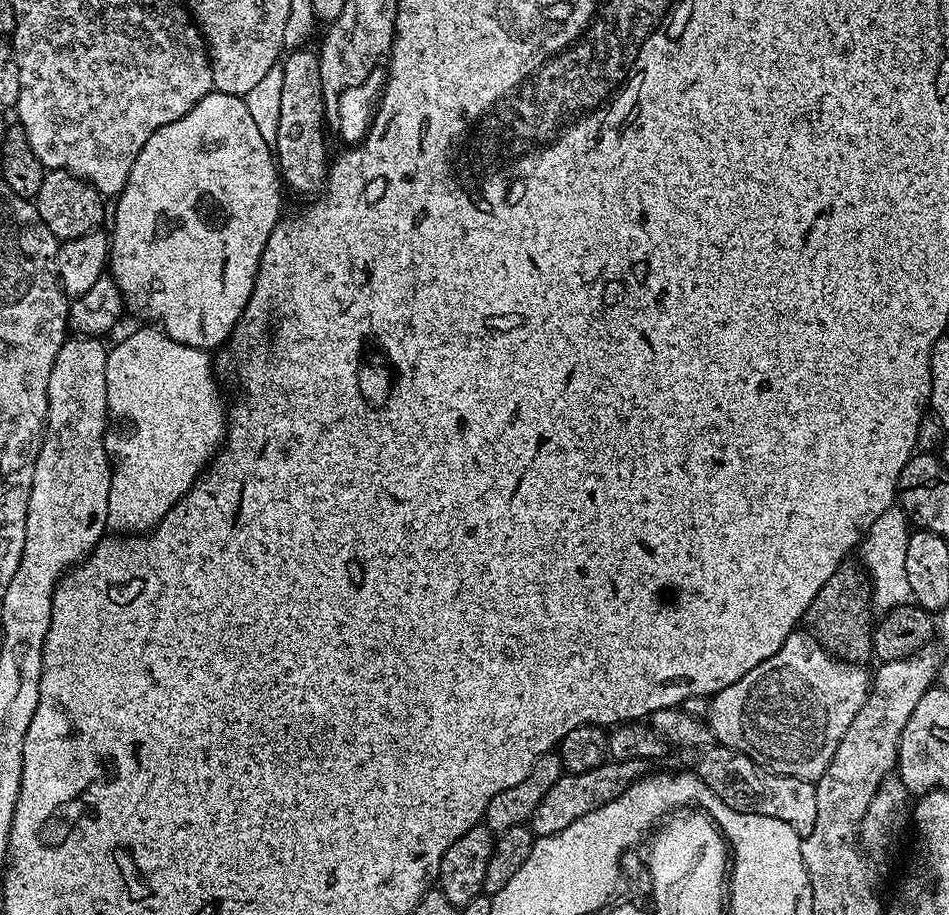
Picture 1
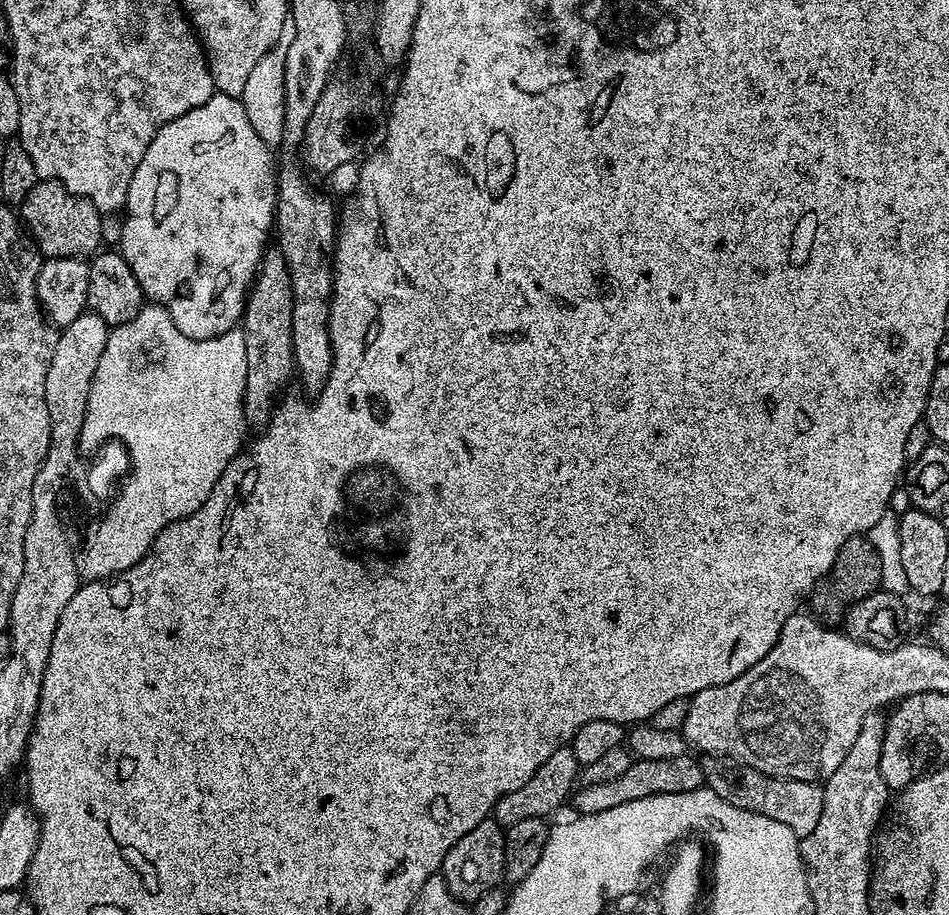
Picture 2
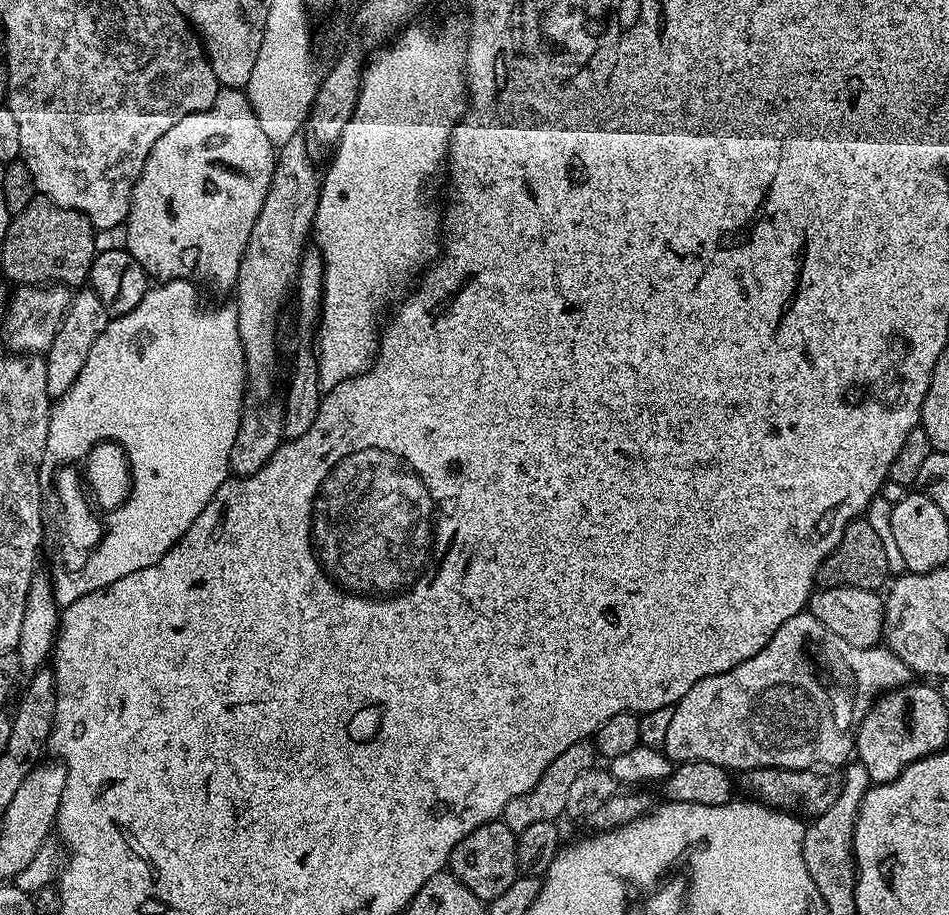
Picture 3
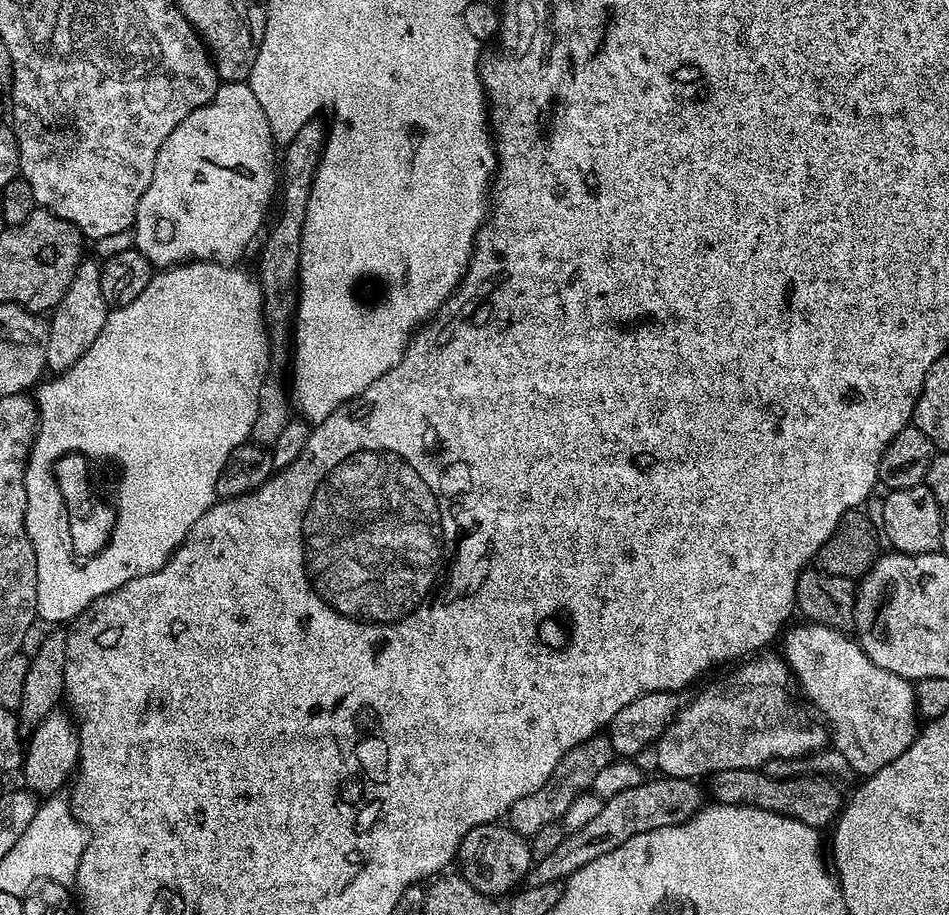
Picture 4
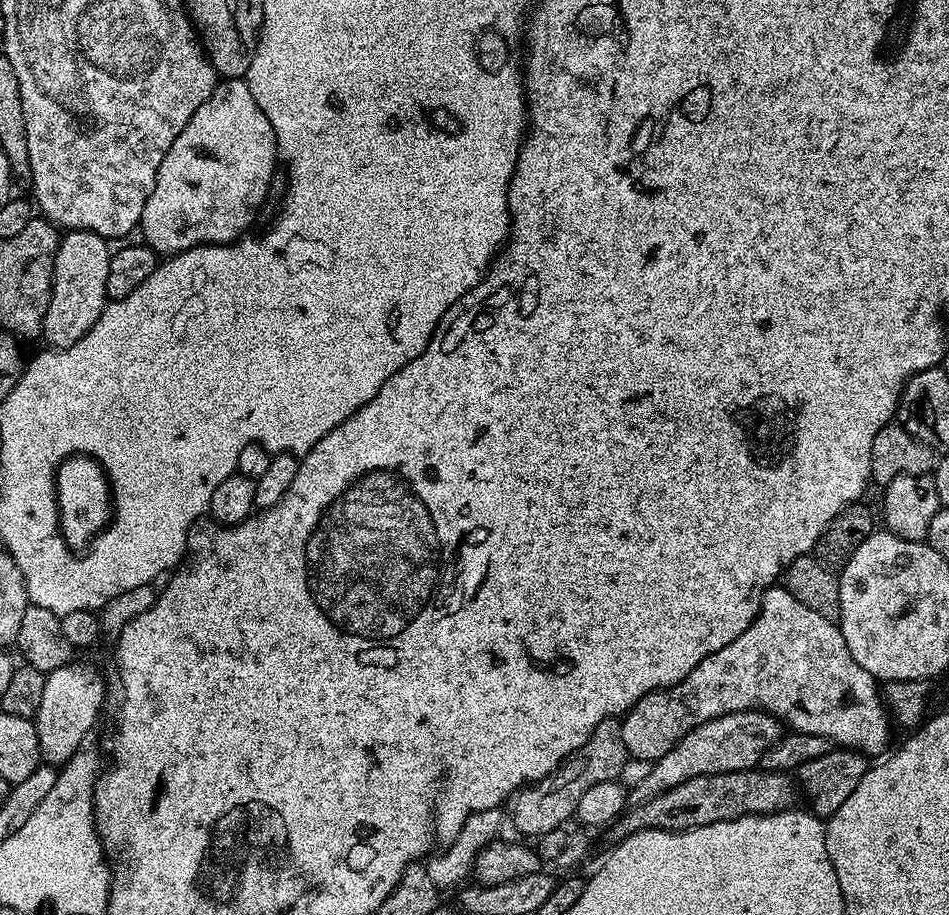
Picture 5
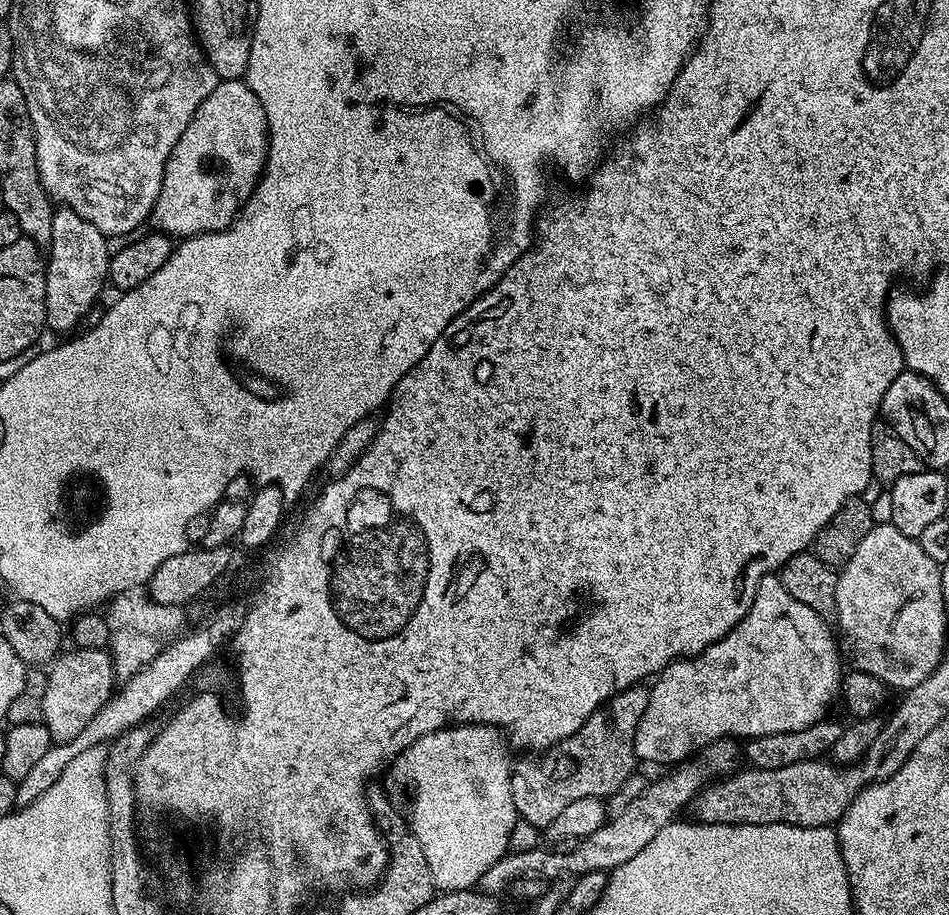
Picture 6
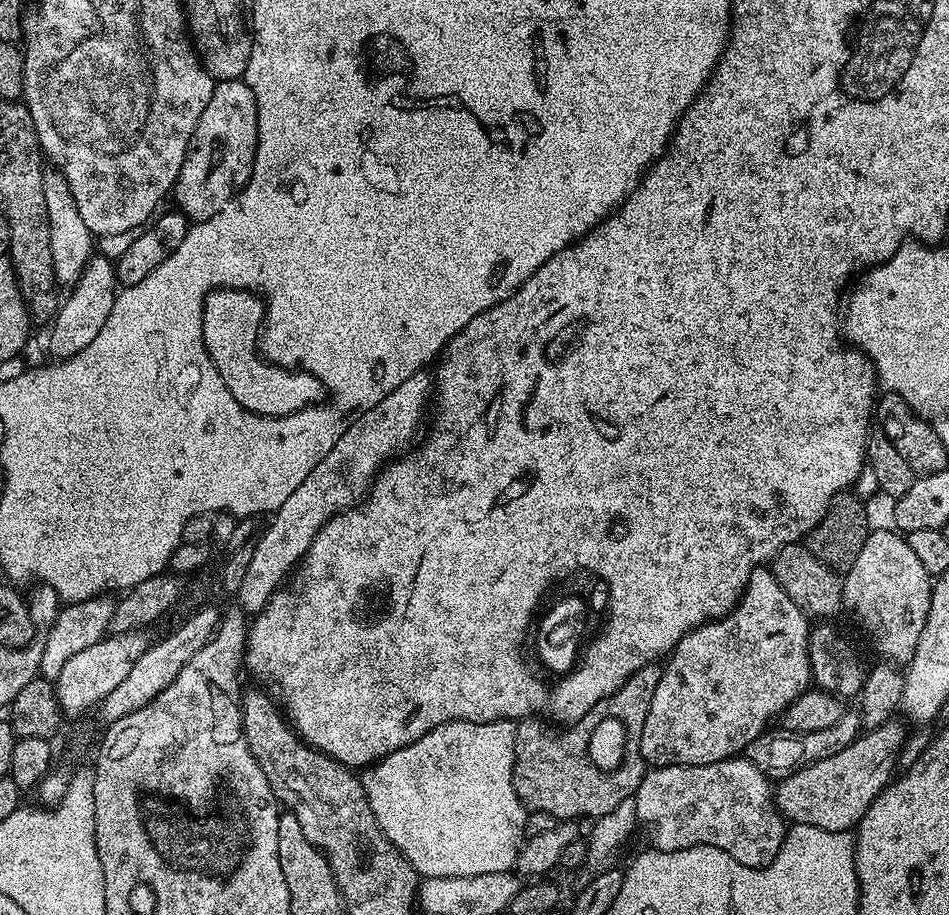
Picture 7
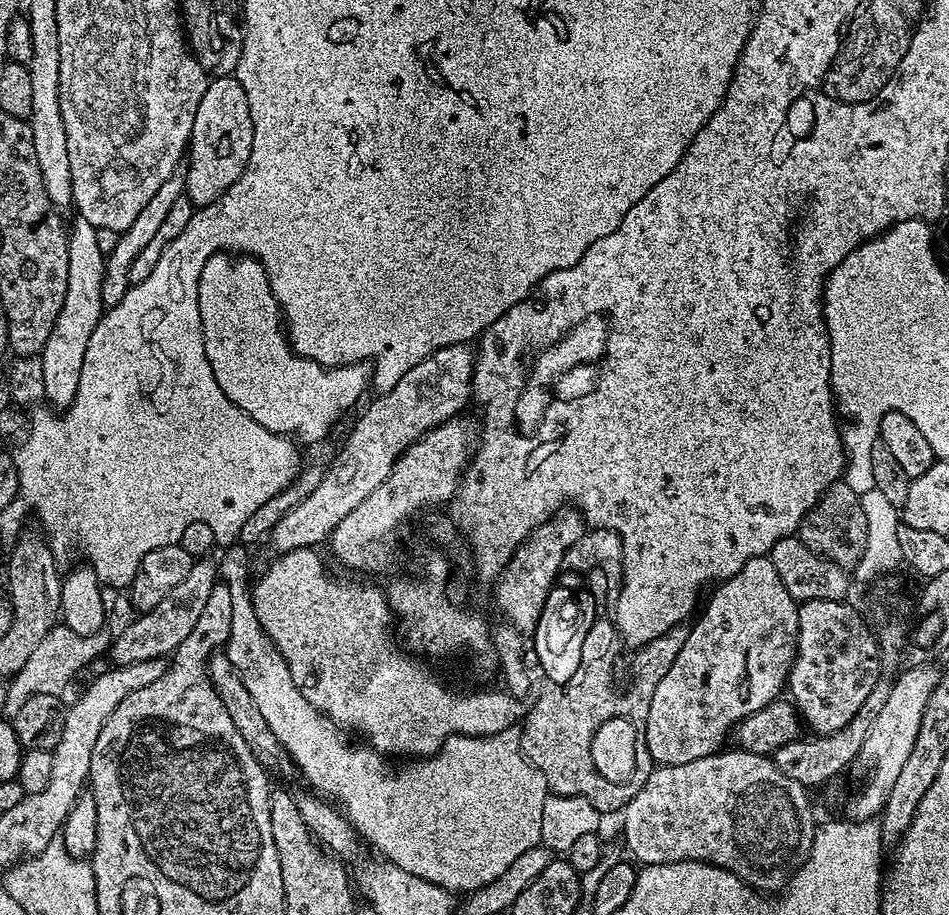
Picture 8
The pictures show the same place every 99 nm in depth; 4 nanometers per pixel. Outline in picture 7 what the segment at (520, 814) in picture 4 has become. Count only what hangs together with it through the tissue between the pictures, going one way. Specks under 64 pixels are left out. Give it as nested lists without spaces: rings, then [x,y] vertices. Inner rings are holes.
[[[659,663],[642,666],[642,670],[635,672],[613,696],[607,696],[600,703],[600,712],[620,712],[621,719],[630,727],[630,740],[626,744],[626,755],[629,758],[623,760],[616,769],[596,766],[588,757],[580,756],[580,752],[576,752],[576,748],[580,748],[576,740],[572,740],[568,756],[560,756],[560,760],[556,760],[555,727],[540,718],[525,718],[517,723],[514,738],[516,765],[512,771],[512,781],[525,809],[545,812],[560,822],[572,822],[577,819],[575,816],[597,818],[609,814],[620,802],[635,797],[646,771],[640,743],[636,741],[636,728],[646,726],[650,698],[654,698],[661,671]]]

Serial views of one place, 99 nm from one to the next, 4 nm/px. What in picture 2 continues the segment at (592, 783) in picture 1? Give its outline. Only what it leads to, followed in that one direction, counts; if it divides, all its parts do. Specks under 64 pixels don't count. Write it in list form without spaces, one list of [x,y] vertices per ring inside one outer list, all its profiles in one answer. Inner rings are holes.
[[[685,752],[672,759],[635,759],[618,778],[577,787],[574,792],[575,811],[582,816],[602,814],[602,810],[611,810],[613,806],[622,806],[626,802],[635,802],[636,799],[652,797],[654,794],[689,793],[690,790],[701,788],[704,784],[703,765],[695,755],[691,755]]]

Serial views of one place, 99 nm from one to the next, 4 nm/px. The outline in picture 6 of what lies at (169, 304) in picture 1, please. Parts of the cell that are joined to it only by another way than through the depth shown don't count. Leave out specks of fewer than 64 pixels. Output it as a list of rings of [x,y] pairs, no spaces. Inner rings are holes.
[[[243,79],[220,80],[216,89],[204,99],[194,118],[182,130],[182,138],[174,146],[166,162],[162,178],[162,190],[152,208],[151,223],[165,236],[187,238],[207,232],[221,232],[229,228],[240,213],[240,207],[248,201],[256,184],[264,175],[264,163],[268,157],[268,123],[262,110],[262,102],[250,90]]]

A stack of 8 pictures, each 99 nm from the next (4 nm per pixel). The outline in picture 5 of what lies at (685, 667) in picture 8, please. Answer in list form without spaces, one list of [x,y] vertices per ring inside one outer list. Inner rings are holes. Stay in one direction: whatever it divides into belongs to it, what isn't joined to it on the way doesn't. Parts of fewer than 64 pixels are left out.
[[[773,586],[760,599],[760,612],[754,622],[750,622],[750,626],[746,626],[746,630],[730,642],[730,646],[722,646],[722,650],[702,658],[702,662],[698,662],[686,678],[668,688],[646,694],[624,713],[620,720],[622,742],[629,757],[641,762],[655,762],[691,728],[702,726],[702,722],[717,720],[719,716],[731,712],[753,710],[782,718],[791,731],[818,734],[831,740],[833,745],[863,753],[868,758],[881,755],[879,752],[887,746],[888,735],[893,728],[881,685],[851,657],[839,623],[831,616],[823,616],[818,610],[810,610],[810,606],[802,606],[802,602],[798,602],[798,598],[794,598],[787,588]]]

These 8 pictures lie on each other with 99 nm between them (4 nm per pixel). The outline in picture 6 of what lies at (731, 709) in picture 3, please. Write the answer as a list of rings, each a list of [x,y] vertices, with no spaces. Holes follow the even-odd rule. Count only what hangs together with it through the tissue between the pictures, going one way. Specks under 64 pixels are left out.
[[[725,738],[707,744],[704,751],[695,758],[689,758],[675,765],[671,770],[665,771],[668,773],[661,780],[656,780],[653,784],[645,783],[641,787],[638,798],[635,798],[626,810],[605,820],[601,828],[594,830],[594,834],[590,834],[585,840],[580,840],[575,851],[562,854],[551,847],[548,849],[544,846],[537,846],[525,852],[509,851],[508,855],[494,862],[494,866],[490,866],[486,874],[482,874],[478,885],[479,891],[499,897],[503,888],[510,887],[512,883],[513,887],[525,878],[551,882],[575,878],[587,872],[611,873],[613,868],[622,866],[622,862],[630,862],[634,854],[639,854],[657,836],[658,830],[662,830],[677,819],[676,812],[682,811],[687,804],[689,807],[695,801],[697,792],[705,787],[709,779],[708,772],[713,772],[713,777],[723,778],[737,771],[739,764],[736,763],[739,760],[742,760],[742,748],[735,739]]]

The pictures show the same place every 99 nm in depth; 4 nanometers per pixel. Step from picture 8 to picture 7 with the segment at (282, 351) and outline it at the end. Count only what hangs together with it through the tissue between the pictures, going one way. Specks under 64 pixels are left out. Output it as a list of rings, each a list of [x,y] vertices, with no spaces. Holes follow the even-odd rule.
[[[216,288],[204,299],[200,333],[208,356],[235,403],[260,416],[289,416],[317,403],[326,389],[308,372],[280,368],[264,359],[258,345],[262,340],[265,307],[263,299],[249,289]]]

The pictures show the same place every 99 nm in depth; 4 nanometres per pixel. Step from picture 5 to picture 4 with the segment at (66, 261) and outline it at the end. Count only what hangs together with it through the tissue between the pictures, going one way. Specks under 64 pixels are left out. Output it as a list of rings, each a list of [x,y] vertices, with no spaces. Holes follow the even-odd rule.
[[[91,258],[85,259],[74,274],[74,282],[70,282],[66,294],[62,294],[62,302],[58,302],[58,306],[50,313],[45,365],[56,374],[74,366],[74,362],[78,362],[78,358],[82,358],[82,354],[90,350],[94,338],[102,334],[102,326],[106,322],[109,311],[106,298],[102,298],[100,264],[92,261]]]

